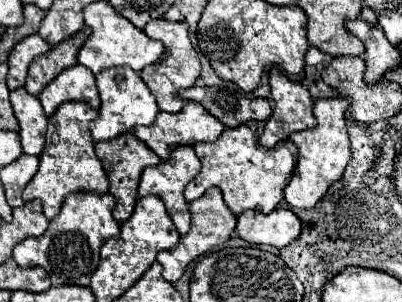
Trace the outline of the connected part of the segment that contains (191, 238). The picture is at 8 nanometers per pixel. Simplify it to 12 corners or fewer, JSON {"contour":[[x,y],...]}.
{"contour":[[219,189],[189,203],[191,229],[161,251],[163,277],[175,283],[197,257],[223,245],[237,217]]}

